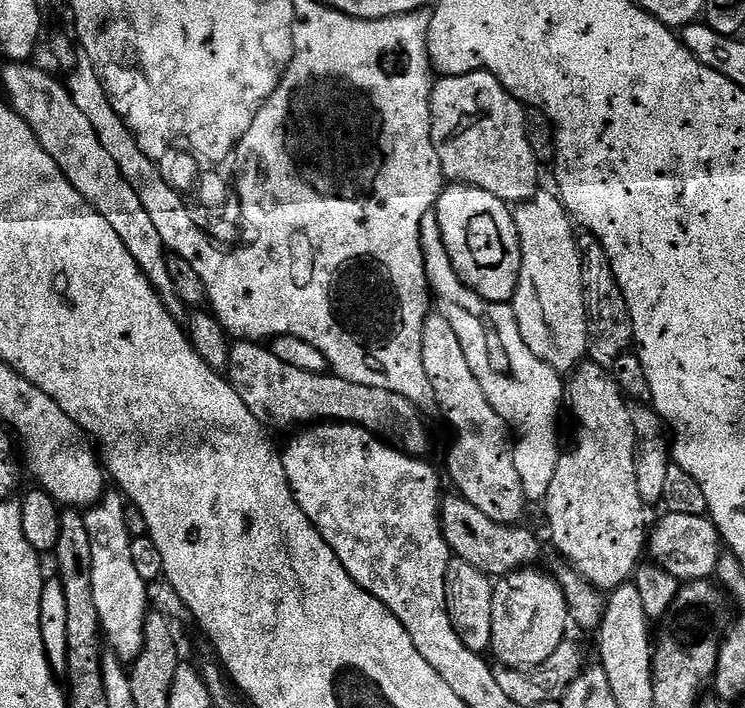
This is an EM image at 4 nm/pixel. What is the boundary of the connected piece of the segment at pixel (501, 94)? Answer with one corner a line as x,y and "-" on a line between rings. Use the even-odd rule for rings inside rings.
467,72
461,76
445,76
432,86
432,141
445,181
470,184
481,188
509,206
522,204
535,196
540,184
541,161
530,150
528,112
525,105
508,93
489,72

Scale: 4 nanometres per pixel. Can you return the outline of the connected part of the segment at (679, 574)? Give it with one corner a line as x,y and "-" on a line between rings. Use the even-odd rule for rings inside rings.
668,512
657,522
653,532
651,529
646,540
646,552
653,556
654,564
681,582
709,579
720,564
720,548
722,552
720,532
707,515

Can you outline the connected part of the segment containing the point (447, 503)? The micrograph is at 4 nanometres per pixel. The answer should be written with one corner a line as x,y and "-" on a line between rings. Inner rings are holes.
451,495
443,497
440,528
444,531
448,549
455,559
468,562
474,566
474,570
480,570
490,578
506,577
537,563
535,560
540,556
540,544
530,529
494,522
486,518
478,506
470,506
463,496

